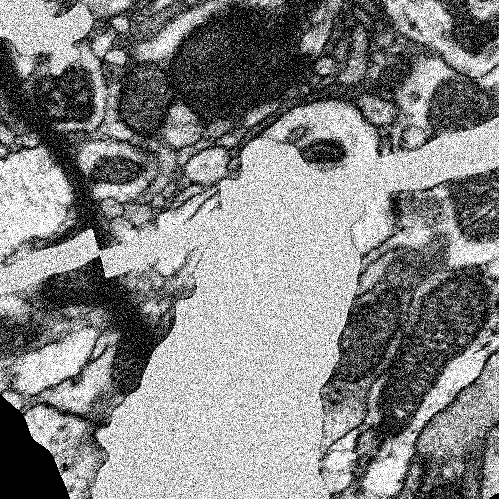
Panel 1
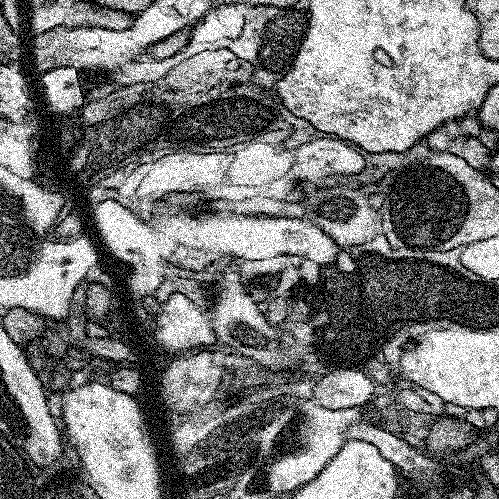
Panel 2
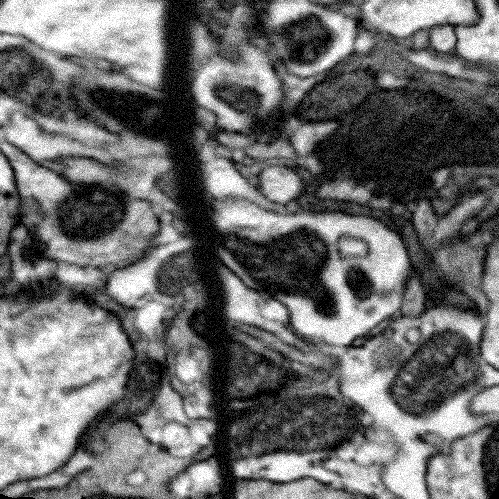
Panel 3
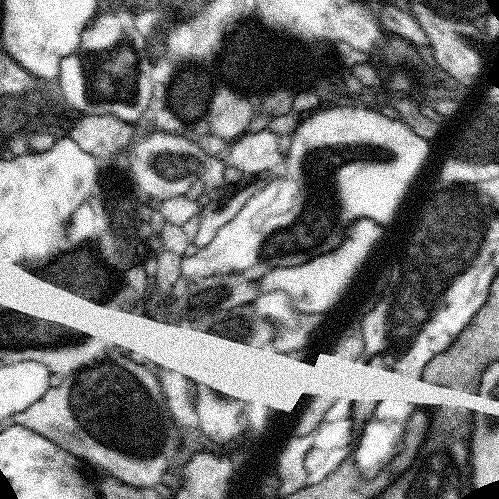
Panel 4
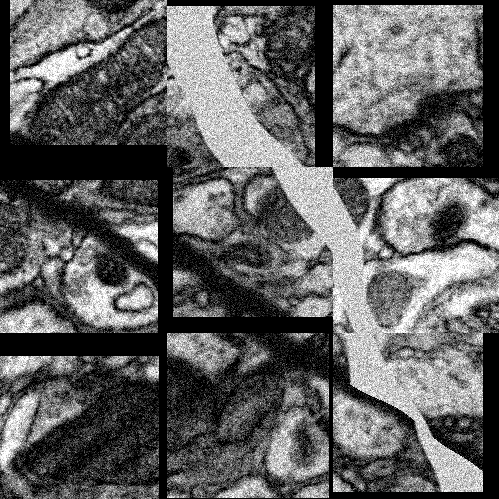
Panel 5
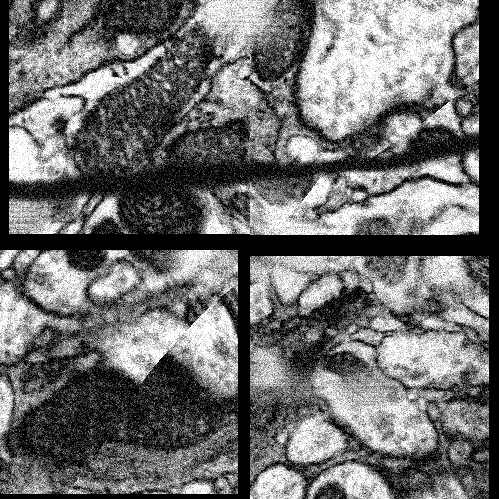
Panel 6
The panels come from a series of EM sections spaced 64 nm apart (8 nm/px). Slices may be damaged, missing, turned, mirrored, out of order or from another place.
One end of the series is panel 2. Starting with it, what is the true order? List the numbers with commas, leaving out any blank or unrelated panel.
2, 4, 1, 3, 5, 6

